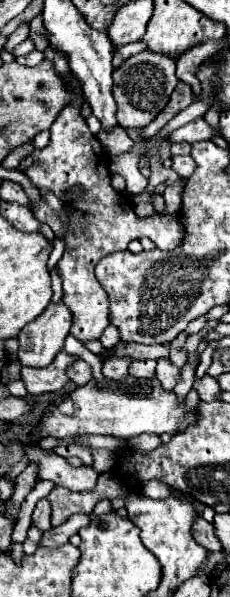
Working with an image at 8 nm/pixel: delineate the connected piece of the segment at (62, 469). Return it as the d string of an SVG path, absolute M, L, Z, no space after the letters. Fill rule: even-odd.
M40 446L26 448L26 454L30 462L40 464L38 474L42 480L52 480L56 486L68 488L72 492L92 492L96 486L98 474L94 472L94 468L88 468L88 466L74 468L62 456L48 454Z

